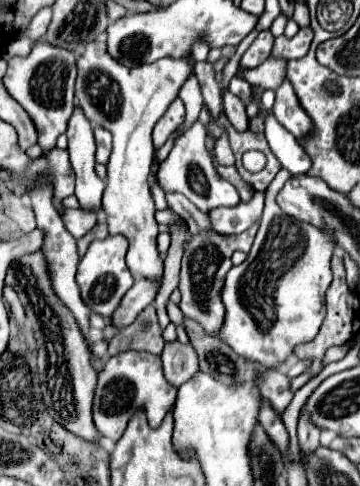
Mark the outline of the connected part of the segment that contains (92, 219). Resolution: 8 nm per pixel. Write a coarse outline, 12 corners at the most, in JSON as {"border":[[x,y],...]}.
{"border":[[63,210],[65,228],[73,238],[85,236],[97,216],[87,210]]}

